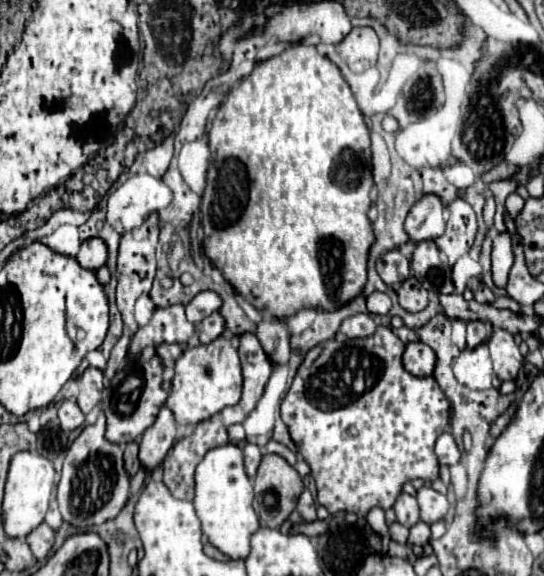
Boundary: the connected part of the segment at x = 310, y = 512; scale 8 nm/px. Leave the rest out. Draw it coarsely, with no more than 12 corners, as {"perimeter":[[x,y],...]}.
{"perimeter":[[305,488],[297,502],[297,512],[305,522],[317,520],[315,500]]}

